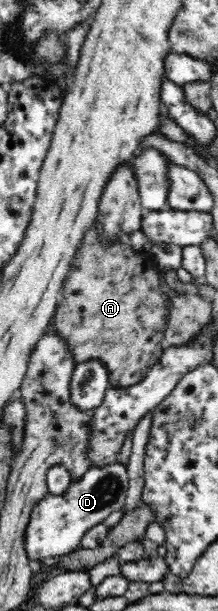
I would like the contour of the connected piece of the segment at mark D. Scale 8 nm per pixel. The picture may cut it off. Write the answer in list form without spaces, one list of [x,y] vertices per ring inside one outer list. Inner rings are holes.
[[[119,462],[109,467],[90,470],[69,486],[65,494],[47,494],[31,511],[25,533],[27,558],[32,562],[51,561],[80,549],[83,535],[102,523],[111,512],[123,509],[129,488],[128,469]]]

